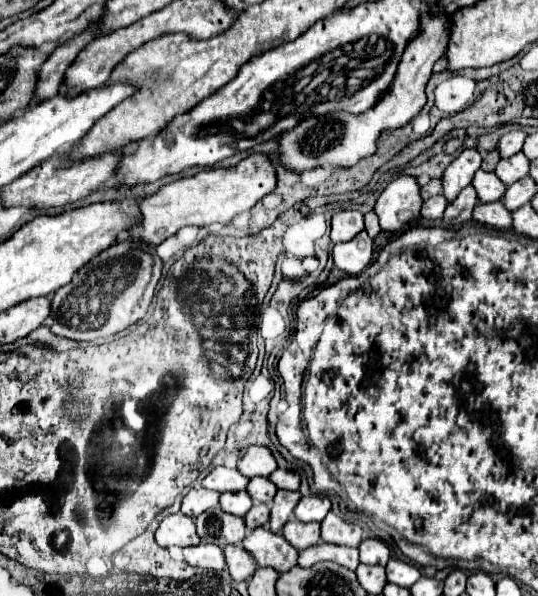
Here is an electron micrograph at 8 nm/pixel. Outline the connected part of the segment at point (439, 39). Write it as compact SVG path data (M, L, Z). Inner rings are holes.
M445 16L445 20L427 20L427 24L423 24L423 36L417 34L417 38L407 44L391 88L379 98L375 108L369 108L367 112L357 116L349 112L311 116L307 120L301 120L289 132L283 132L279 136L279 164L295 174L303 174L325 164L351 168L359 160L375 154L377 140L383 130L397 130L405 126L425 106L425 86L431 78L433 64L443 56L443 48L447 48L447 20L449 16Z

